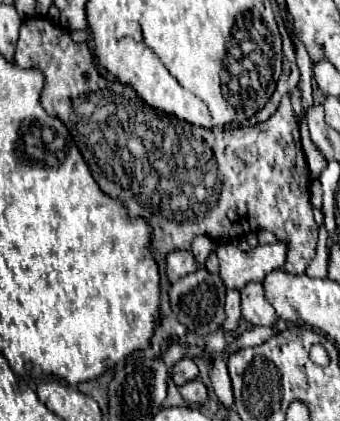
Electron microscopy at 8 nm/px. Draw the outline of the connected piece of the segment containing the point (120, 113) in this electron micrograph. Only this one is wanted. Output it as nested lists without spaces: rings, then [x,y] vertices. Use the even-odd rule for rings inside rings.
[[[28,17],[20,27],[20,39],[16,45],[16,65],[40,69],[44,75],[44,89],[40,103],[48,115],[58,117],[68,127],[76,141],[84,161],[90,167],[102,193],[122,201],[130,219],[142,217],[152,225],[152,253],[168,255],[178,249],[190,249],[196,235],[208,235],[216,243],[232,241],[260,229],[276,235],[276,241],[288,241],[288,257],[280,267],[286,273],[302,275],[308,263],[314,259],[318,225],[312,215],[310,203],[310,171],[300,145],[298,117],[292,111],[290,95],[284,97],[278,111],[264,123],[246,129],[202,129],[188,125],[164,111],[146,105],[126,85],[104,79],[90,55],[86,43],[74,43],[70,33],[60,25],[54,25],[46,17]],[[118,121],[124,129],[124,147],[128,155],[118,155]]]

